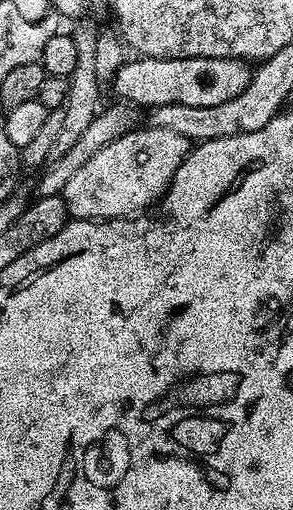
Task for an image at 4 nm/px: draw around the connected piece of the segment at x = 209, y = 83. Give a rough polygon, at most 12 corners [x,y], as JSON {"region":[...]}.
{"region":[[242,58],[125,61],[110,83],[137,108],[214,108],[241,94]]}

